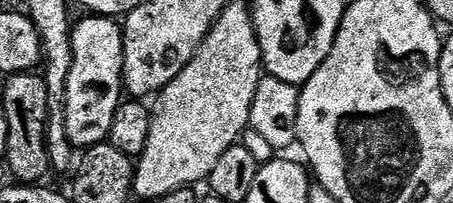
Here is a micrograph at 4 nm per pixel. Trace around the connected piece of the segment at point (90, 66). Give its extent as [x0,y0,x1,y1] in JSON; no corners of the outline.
[66,16,124,148]

